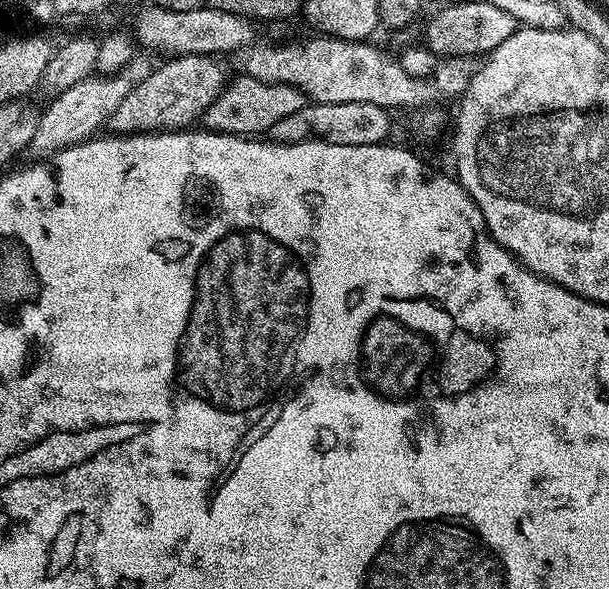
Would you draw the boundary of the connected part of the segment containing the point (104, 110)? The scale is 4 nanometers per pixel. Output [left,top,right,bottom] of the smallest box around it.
[28,57,152,157]

